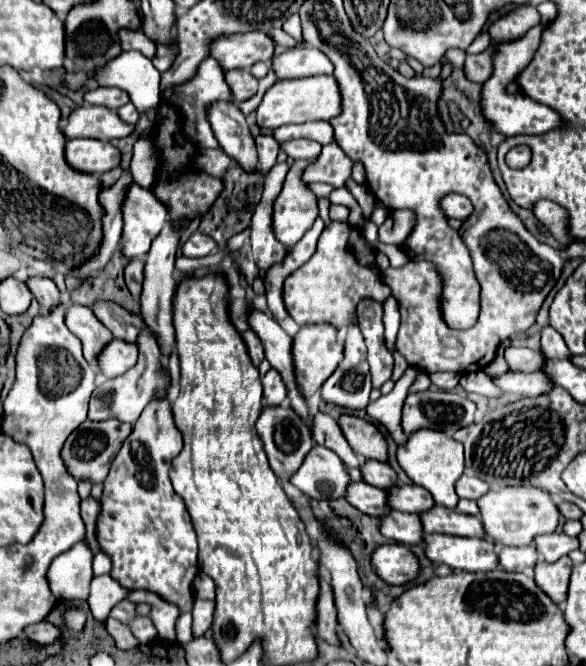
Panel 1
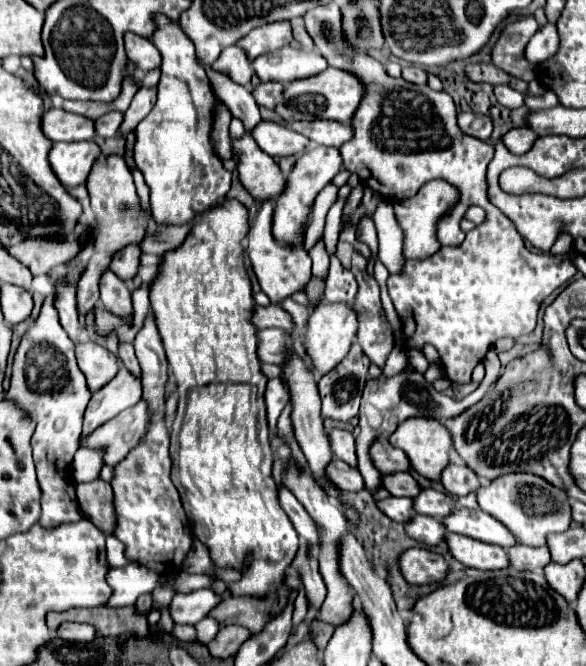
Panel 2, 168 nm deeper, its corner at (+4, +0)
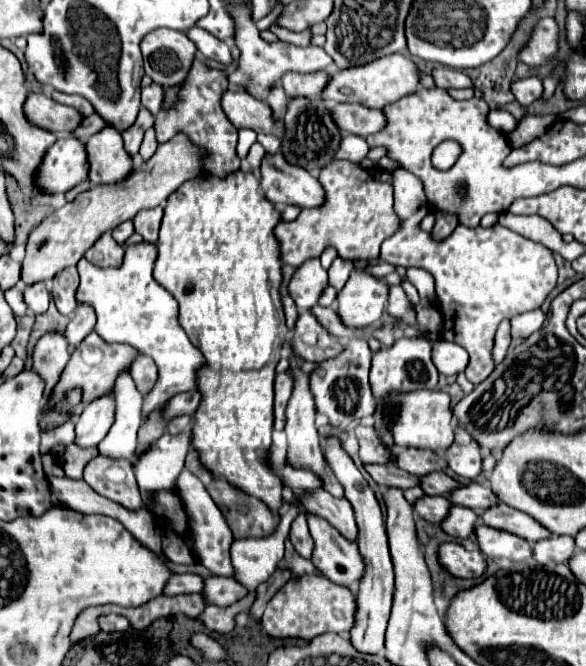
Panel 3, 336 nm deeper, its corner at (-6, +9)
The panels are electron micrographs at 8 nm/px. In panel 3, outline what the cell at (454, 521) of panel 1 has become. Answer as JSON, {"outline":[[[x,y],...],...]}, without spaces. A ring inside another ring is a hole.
{"outline":[[[497,503],[495,507],[489,507],[487,511],[483,511],[481,521],[487,523],[487,527],[511,531],[513,535],[527,539],[531,545],[539,539],[549,537],[549,531],[545,527],[541,527],[535,519],[531,519],[527,513],[517,511],[505,503]]]}

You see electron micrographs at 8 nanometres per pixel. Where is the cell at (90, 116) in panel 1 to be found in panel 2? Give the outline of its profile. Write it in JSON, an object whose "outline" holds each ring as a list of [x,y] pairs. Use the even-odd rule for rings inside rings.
{"outline":[[[51,108],[41,118],[41,130],[51,142],[77,142],[93,138],[93,120]]]}

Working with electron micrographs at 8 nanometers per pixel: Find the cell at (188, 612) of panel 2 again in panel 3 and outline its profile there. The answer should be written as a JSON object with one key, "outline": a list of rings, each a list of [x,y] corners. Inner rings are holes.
{"outline":[[[203,575],[203,599],[207,605],[217,605],[217,607],[229,607],[243,599],[247,595],[247,589],[237,583],[235,579],[227,577],[217,577],[217,575]]]}

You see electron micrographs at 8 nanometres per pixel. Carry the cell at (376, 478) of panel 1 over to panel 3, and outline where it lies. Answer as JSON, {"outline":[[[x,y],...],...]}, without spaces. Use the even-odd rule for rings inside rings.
{"outline":[[[431,473],[431,475],[421,477],[421,489],[425,491],[425,495],[443,495],[445,497],[455,487],[457,487],[457,481],[453,481],[445,473]]]}

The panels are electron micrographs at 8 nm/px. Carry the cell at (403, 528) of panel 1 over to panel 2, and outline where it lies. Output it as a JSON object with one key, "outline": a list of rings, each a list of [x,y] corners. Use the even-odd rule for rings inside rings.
{"outline":[[[417,514],[413,518],[413,524],[405,526],[407,534],[427,546],[437,546],[441,542],[445,542],[445,526],[441,520],[435,520],[431,516],[423,516]]]}

